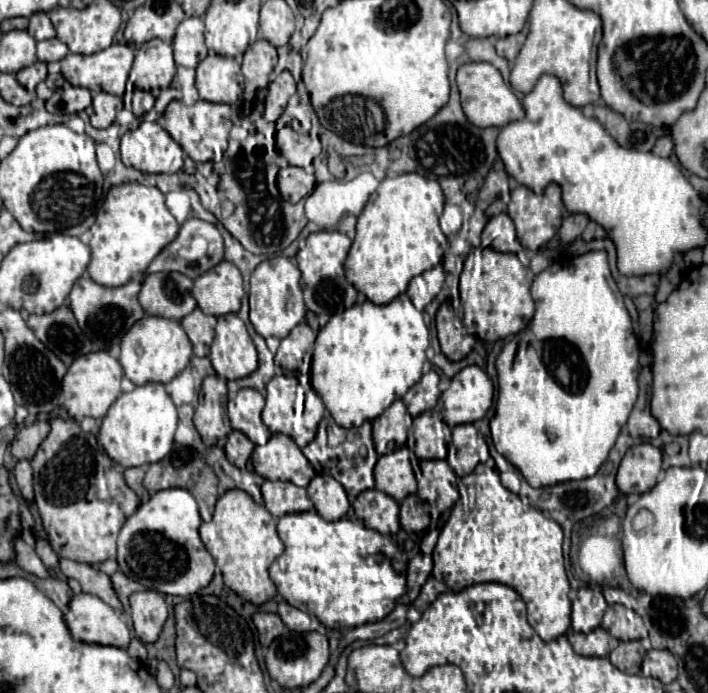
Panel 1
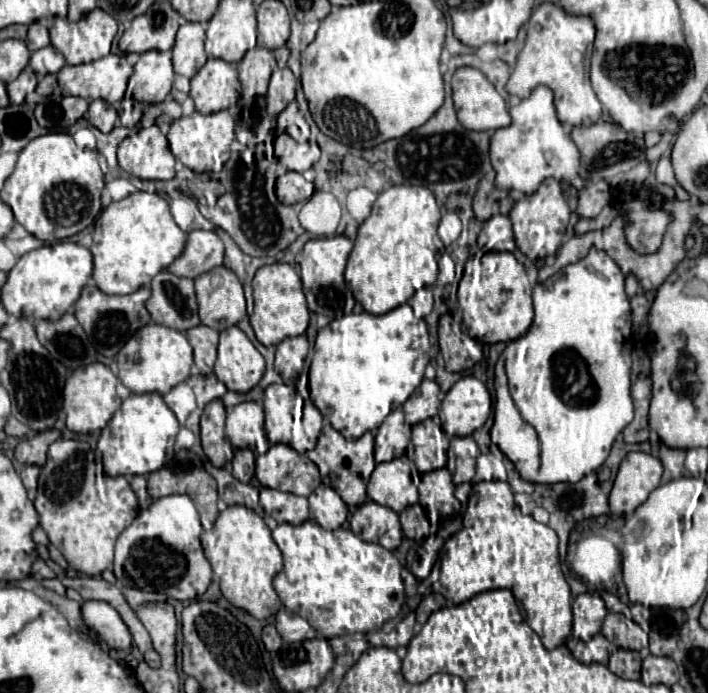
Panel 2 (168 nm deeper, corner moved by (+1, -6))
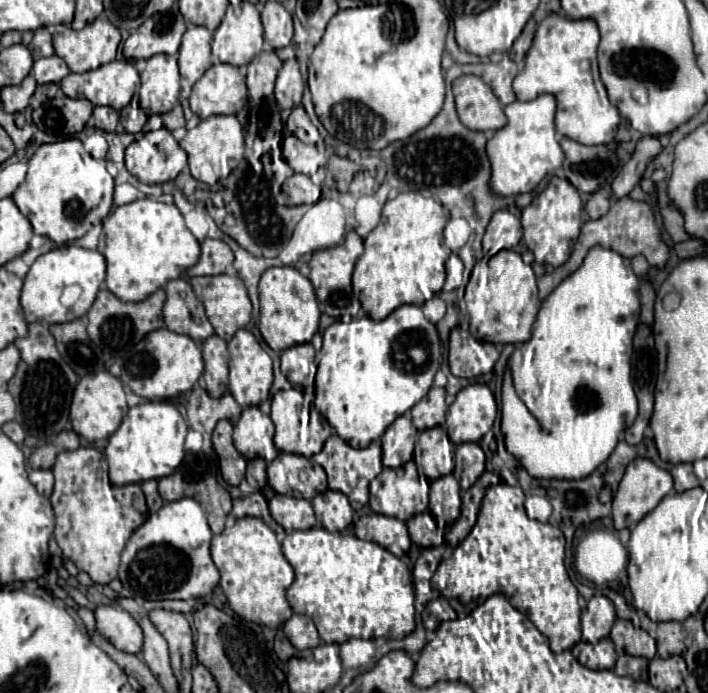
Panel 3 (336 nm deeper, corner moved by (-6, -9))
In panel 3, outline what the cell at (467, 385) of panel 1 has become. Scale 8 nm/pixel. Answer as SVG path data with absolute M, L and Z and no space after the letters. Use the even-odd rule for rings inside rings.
M474 383L464 387L446 415L446 431L452 443L480 441L494 423L496 401L486 385Z

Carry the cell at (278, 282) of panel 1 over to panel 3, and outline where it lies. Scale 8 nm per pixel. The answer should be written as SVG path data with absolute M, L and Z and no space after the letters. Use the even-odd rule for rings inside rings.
M294 267L266 269L260 279L260 321L258 329L274 351L284 351L298 343L308 343L318 331L320 309L312 283Z

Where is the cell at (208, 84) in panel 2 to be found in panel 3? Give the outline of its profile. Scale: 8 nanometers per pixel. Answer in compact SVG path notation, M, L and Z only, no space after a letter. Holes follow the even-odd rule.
M214 63L190 93L190 109L200 119L212 115L236 115L248 103L246 75L226 63Z

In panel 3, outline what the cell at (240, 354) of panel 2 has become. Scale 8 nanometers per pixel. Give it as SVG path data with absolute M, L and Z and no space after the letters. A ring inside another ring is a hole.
M240 329L228 343L228 351L230 351L230 385L228 387L232 397L238 401L238 405L248 407L248 405L260 405L268 401L270 387L274 381L272 359L256 341L256 337L248 329Z

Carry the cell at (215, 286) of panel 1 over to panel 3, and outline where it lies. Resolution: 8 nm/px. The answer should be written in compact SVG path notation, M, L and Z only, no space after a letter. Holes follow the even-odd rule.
M216 275L216 277L190 277L188 283L192 285L196 297L204 303L206 315L216 331L218 337L222 337L224 341L230 341L234 337L234 333L242 327L246 327L250 323L250 311L252 311L252 303L248 299L248 291L246 285L242 283L240 277L234 275Z

